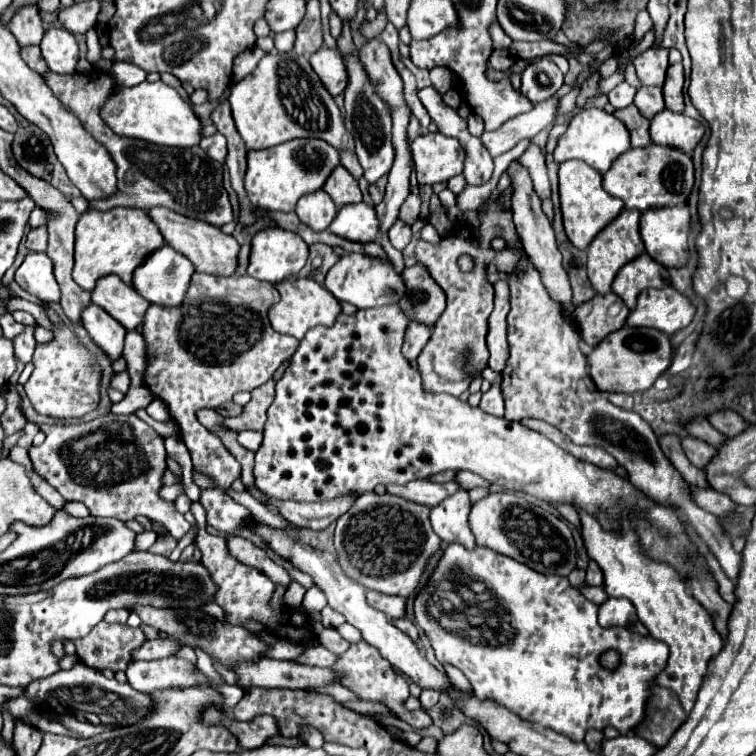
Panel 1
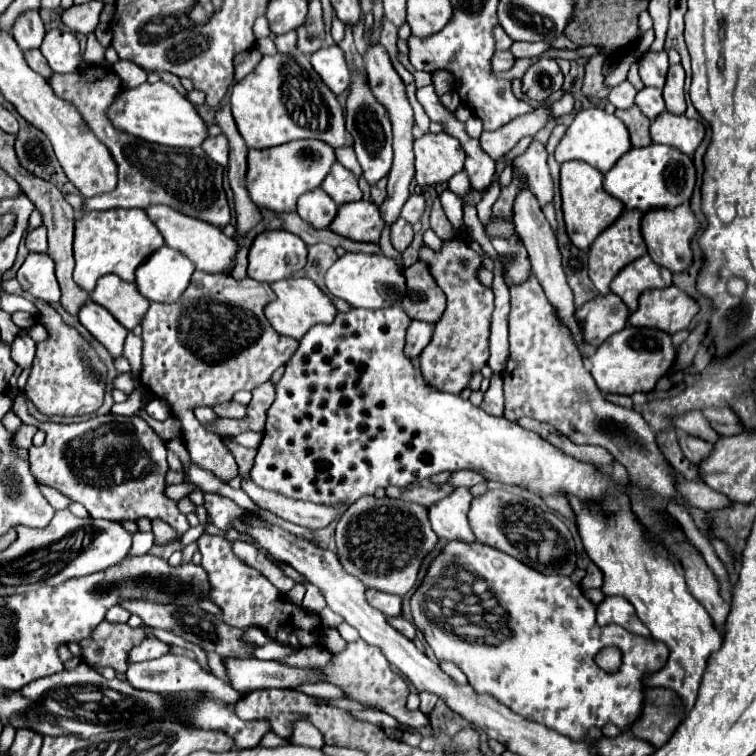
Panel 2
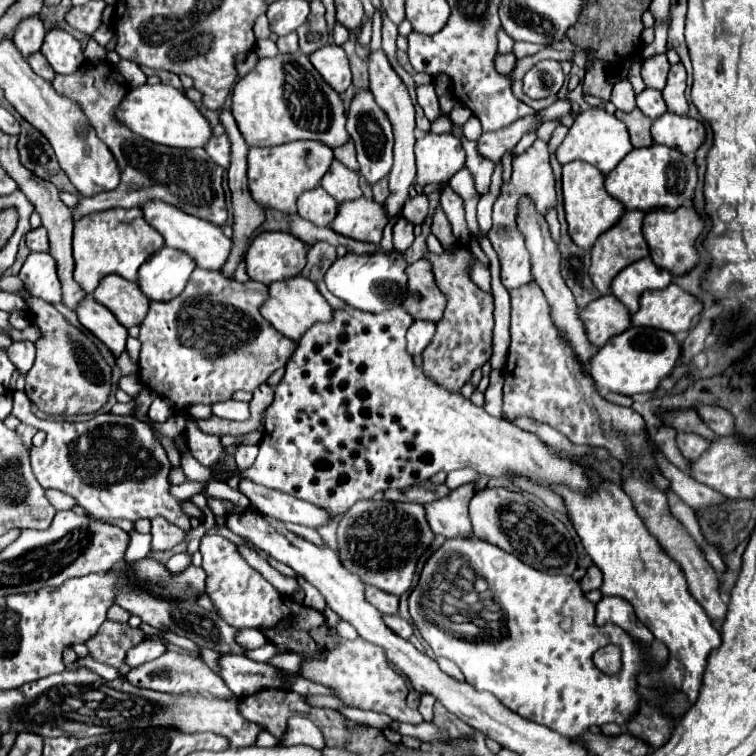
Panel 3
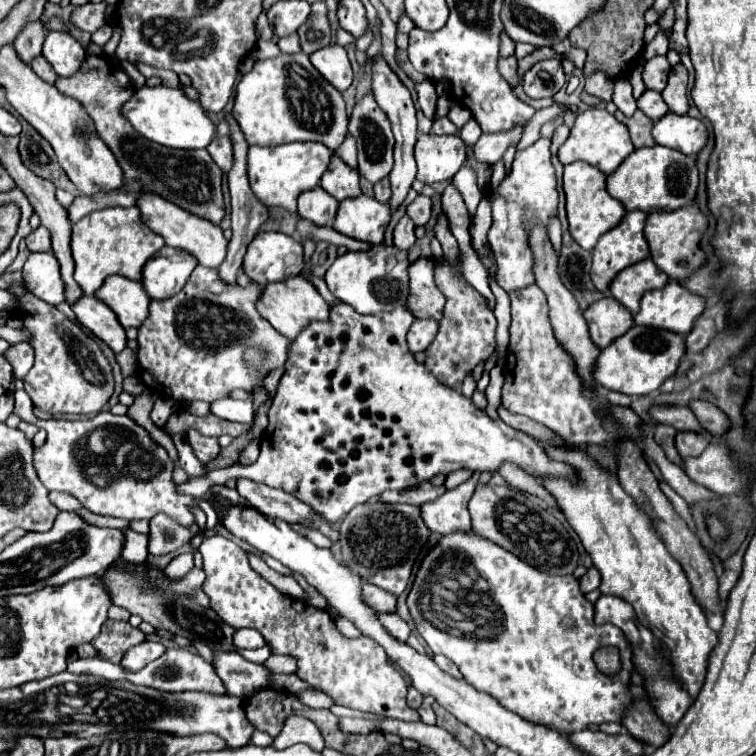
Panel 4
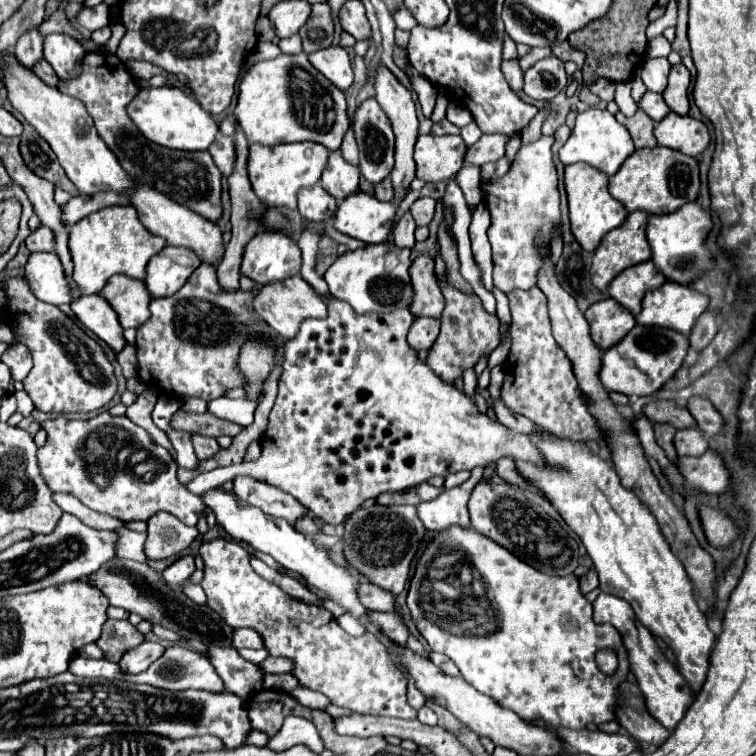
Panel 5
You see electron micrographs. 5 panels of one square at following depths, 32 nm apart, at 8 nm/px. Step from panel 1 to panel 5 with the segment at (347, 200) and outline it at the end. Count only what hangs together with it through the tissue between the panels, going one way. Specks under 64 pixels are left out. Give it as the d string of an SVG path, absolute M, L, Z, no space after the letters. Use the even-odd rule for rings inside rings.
M336 150L336 152L330 152L328 156L328 164L322 172L320 184L336 200L344 200L346 196L358 190L358 178L360 178L360 168L354 164L348 164L342 158L342 152Z

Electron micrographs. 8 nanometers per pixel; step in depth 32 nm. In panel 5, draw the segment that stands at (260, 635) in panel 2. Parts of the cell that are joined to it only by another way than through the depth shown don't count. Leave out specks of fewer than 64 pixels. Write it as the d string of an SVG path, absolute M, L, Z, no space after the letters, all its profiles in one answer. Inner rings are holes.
M236 628L234 630L234 638L232 638L232 646L236 650L240 648L262 648L262 638L258 632L252 632L252 628Z

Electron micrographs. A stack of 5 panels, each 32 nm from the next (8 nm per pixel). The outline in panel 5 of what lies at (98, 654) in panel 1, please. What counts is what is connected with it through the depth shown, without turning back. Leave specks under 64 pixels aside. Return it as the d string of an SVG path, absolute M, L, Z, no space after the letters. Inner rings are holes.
M106 620L102 636L96 640L110 662L118 662L126 650L138 646L140 642L144 642L144 634L140 634L128 620Z

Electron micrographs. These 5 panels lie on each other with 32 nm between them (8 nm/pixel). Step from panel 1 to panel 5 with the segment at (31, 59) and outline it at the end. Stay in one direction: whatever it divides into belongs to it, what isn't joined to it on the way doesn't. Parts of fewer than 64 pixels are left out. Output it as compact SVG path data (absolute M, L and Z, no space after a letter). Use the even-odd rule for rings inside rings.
M40 60L40 62L36 64L34 74L36 74L44 84L48 84L48 86L56 86L56 84L58 84L58 76L56 76L56 72L52 70L52 66L50 66L46 60Z

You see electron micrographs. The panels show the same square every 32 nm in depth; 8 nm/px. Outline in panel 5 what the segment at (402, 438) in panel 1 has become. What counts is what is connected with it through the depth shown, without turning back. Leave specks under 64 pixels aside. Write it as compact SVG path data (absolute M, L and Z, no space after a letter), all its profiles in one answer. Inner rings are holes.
M328 296L324 302L328 306L328 316L322 320L304 320L300 332L286 342L278 396L264 432L262 456L256 462L204 472L188 484L190 492L202 494L222 486L236 474L248 474L292 494L324 524L338 526L364 500L376 498L382 492L402 492L432 476L448 476L452 472L488 466L502 456L540 462L540 452L530 436L512 436L498 420L480 414L466 394L440 380L426 362L418 358L416 350L412 350L406 340L414 320L410 310L358 314L350 304L334 296Z

